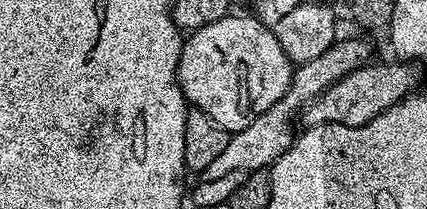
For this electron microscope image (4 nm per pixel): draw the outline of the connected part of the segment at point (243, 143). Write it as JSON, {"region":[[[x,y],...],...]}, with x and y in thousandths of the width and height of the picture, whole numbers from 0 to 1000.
{"region":[[[792,187],[775,215],[752,278],[733,278],[733,297],[714,297],[698,311],[681,349],[681,407],[672,440],[621,545],[611,545],[585,603],[562,632],[543,632],[527,679],[527,718],[518,718],[518,742],[489,775],[480,828],[482,856],[518,852],[527,833],[546,833],[546,813],[564,813],[574,833],[611,823],[632,809],[667,718],[677,718],[686,665],[681,632],[681,569],[693,569],[696,545],[707,541],[726,478],[738,478],[770,411],[780,411],[799,373],[808,373],[827,335],[848,325],[862,301],[864,268],[850,254],[850,230],[831,191]]]}

